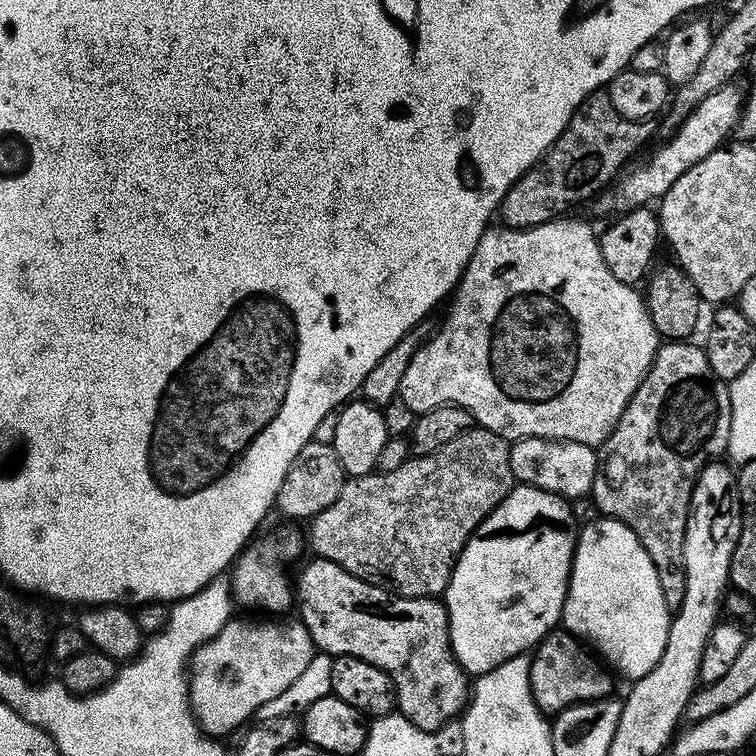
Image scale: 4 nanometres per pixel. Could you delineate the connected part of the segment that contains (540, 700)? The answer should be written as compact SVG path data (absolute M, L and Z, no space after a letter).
M567 630L549 632L536 645L530 659L530 688L534 694L534 702L545 714L560 713L573 704L604 702L611 697L608 695L612 692L613 673L585 647L579 636L574 636Z

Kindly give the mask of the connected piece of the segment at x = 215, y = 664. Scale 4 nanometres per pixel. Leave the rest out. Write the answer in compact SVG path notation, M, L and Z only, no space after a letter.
M229 620L214 638L210 638L196 650L190 661L188 678L188 699L192 702L192 715L196 723L213 738L224 738L227 732L235 730L239 724L247 725L253 719L252 712L263 704L279 698L288 692L304 676L304 671L312 664L314 645L303 624L255 624L252 620Z

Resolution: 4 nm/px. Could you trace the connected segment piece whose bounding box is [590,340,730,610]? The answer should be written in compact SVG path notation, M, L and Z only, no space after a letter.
M682 340L661 343L646 378L630 398L626 410L622 410L618 426L599 445L596 477L590 493L601 517L617 520L634 530L658 570L662 594L672 610L679 608L684 597L684 531L696 479L709 462L727 453L730 438L728 384L710 370L703 347L692 343Z

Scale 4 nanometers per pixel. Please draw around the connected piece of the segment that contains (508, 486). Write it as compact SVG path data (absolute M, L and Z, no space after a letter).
M473 426L458 438L454 438L454 442L446 442L446 446L442 446L442 450L431 452L425 456L413 455L406 462L402 462L402 466L398 466L398 470L390 470L389 472L377 470L371 472L368 476L349 479L344 485L342 494L334 502L330 502L330 506L326 506L326 510L322 510L316 516L311 517L312 540L310 536L310 548L316 551L313 553L319 559L334 562L338 566L342 566L342 570L346 570L366 582L376 584L379 588L386 588L390 592L395 592L398 596L435 596L440 598L443 597L444 591L448 588L452 571L466 546L466 542L476 533L476 527L487 518L490 510L494 510L494 506L498 506L498 502L502 502L502 498L506 498L506 494L510 494L513 486L509 441L490 430Z

